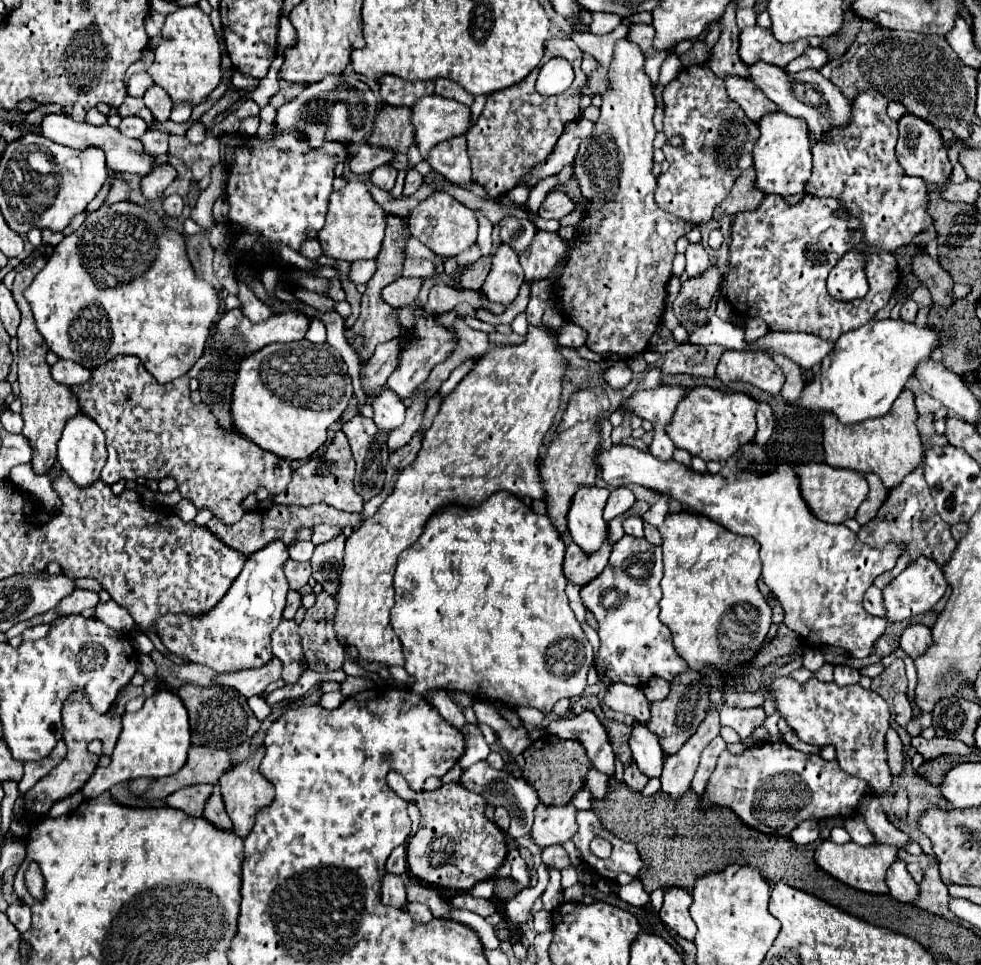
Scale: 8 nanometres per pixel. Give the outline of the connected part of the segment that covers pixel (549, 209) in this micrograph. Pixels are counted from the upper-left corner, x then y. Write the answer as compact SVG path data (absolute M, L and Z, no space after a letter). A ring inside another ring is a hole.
M551 190L545 198L545 202L539 208L539 216L541 218L553 218L553 220L561 220L563 216L567 216L571 210L575 208L575 204L559 190Z

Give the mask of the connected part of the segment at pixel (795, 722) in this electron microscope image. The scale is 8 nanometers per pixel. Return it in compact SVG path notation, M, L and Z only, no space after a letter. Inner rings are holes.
M779 678L769 690L777 700L777 710L799 736L799 740L815 746L833 746L837 750L839 766L865 780L875 796L885 796L891 790L891 774L885 752L885 732L891 726L889 704L871 690L859 684L839 688L835 682L819 682L811 678L807 684L799 684L793 678Z

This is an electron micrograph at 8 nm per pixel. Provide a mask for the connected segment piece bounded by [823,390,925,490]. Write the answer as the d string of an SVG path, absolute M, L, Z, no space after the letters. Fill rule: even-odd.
M903 390L899 396L899 406L895 406L889 416L881 416L881 420L865 420L853 426L841 426L835 416L823 416L823 450L825 462L833 468L849 468L861 474L873 472L881 478L887 490L897 488L903 478L913 472L923 458L923 444L919 432L915 428L917 410L915 410L913 392Z

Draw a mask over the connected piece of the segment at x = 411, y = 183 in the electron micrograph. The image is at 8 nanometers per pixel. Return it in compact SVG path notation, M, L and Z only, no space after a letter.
M413 168L407 172L407 178L405 178L405 188L403 188L403 196L411 196L419 190L419 186L423 184L423 176Z

